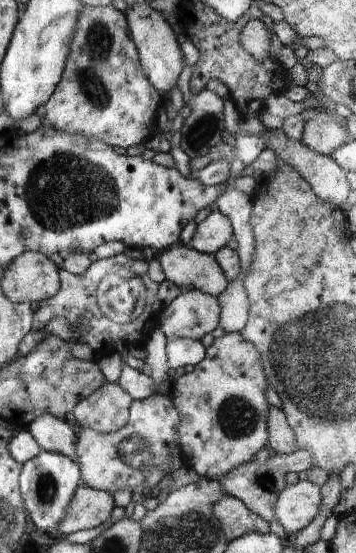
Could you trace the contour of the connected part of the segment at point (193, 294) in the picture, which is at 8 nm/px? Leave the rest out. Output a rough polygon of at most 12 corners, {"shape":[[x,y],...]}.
{"shape":[[188,288],[161,311],[168,341],[219,326],[218,297]]}

